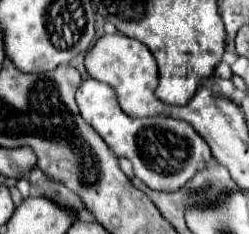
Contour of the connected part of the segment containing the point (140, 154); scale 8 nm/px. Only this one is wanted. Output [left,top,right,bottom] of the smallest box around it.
[77,78,211,192]

